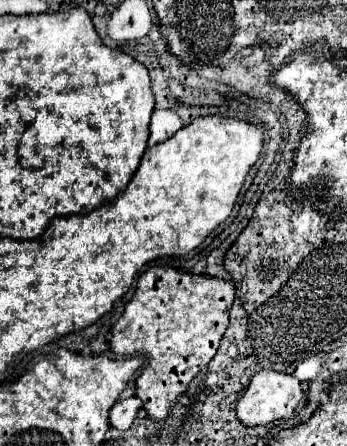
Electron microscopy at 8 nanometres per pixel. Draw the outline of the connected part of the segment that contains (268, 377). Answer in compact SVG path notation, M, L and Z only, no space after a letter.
M261 370L261 372L253 374L249 388L239 398L237 418L247 426L261 426L261 424L269 424L273 420L291 418L297 404L301 402L301 398L303 398L301 382L295 376L281 374L281 372L275 372L275 370Z

